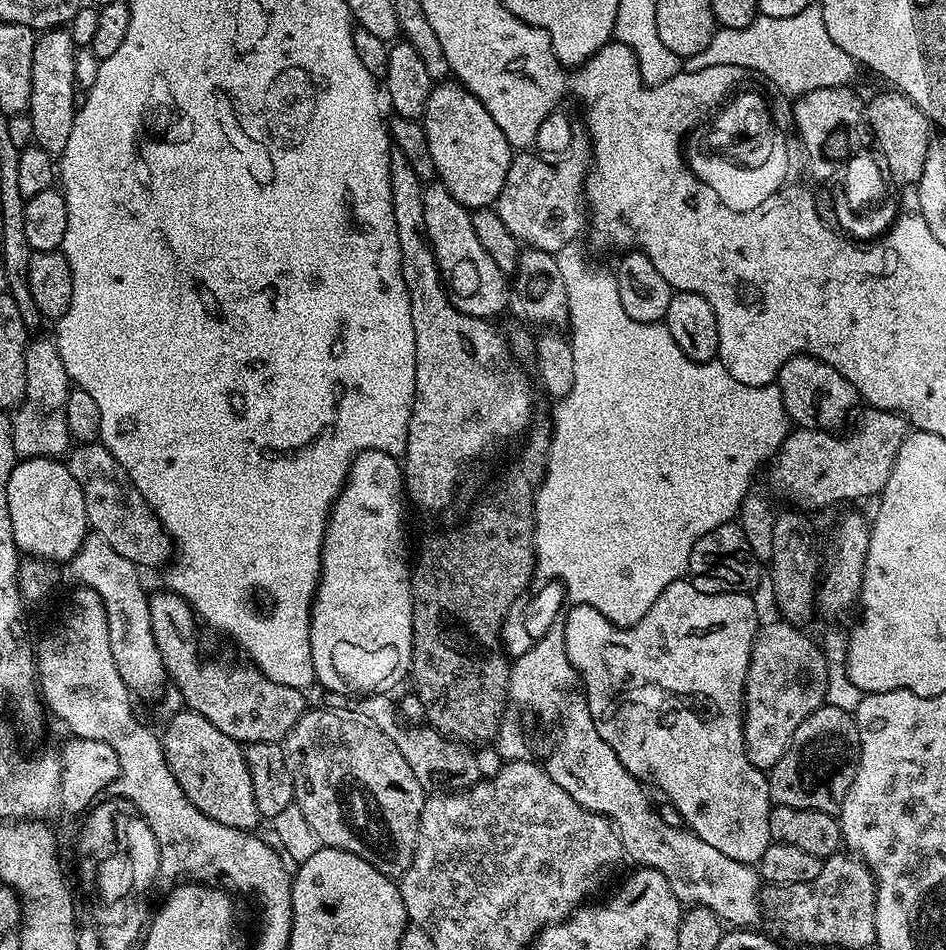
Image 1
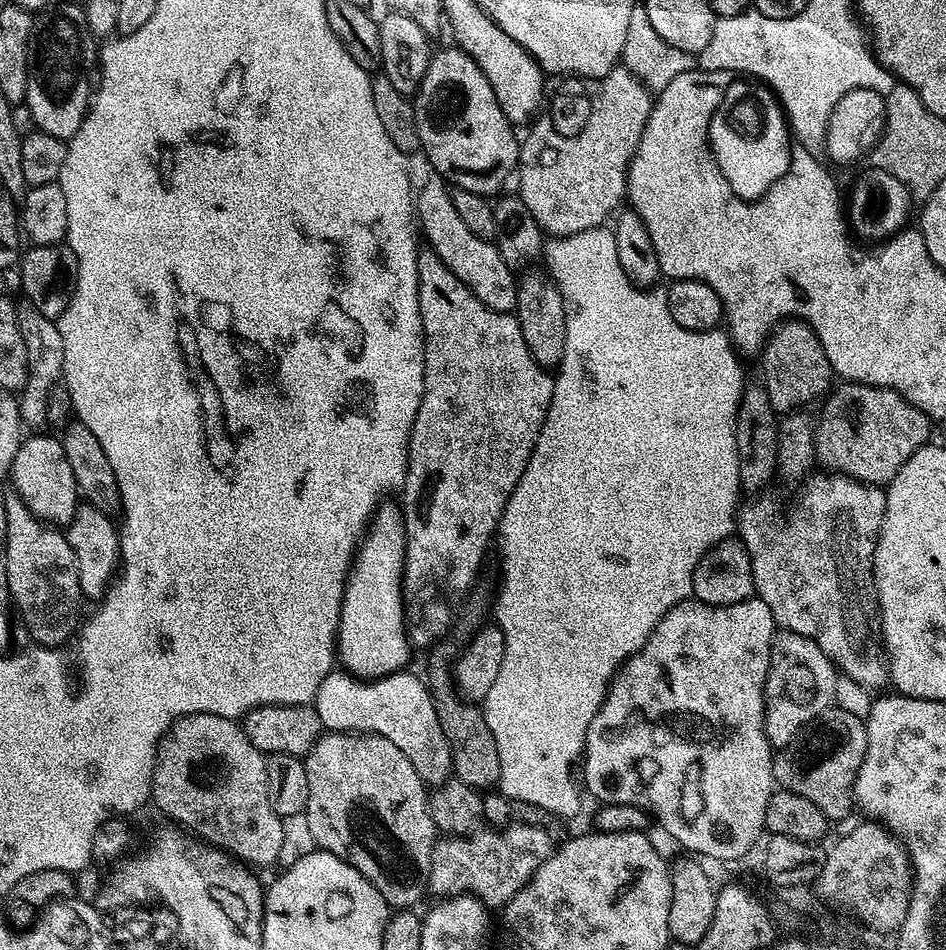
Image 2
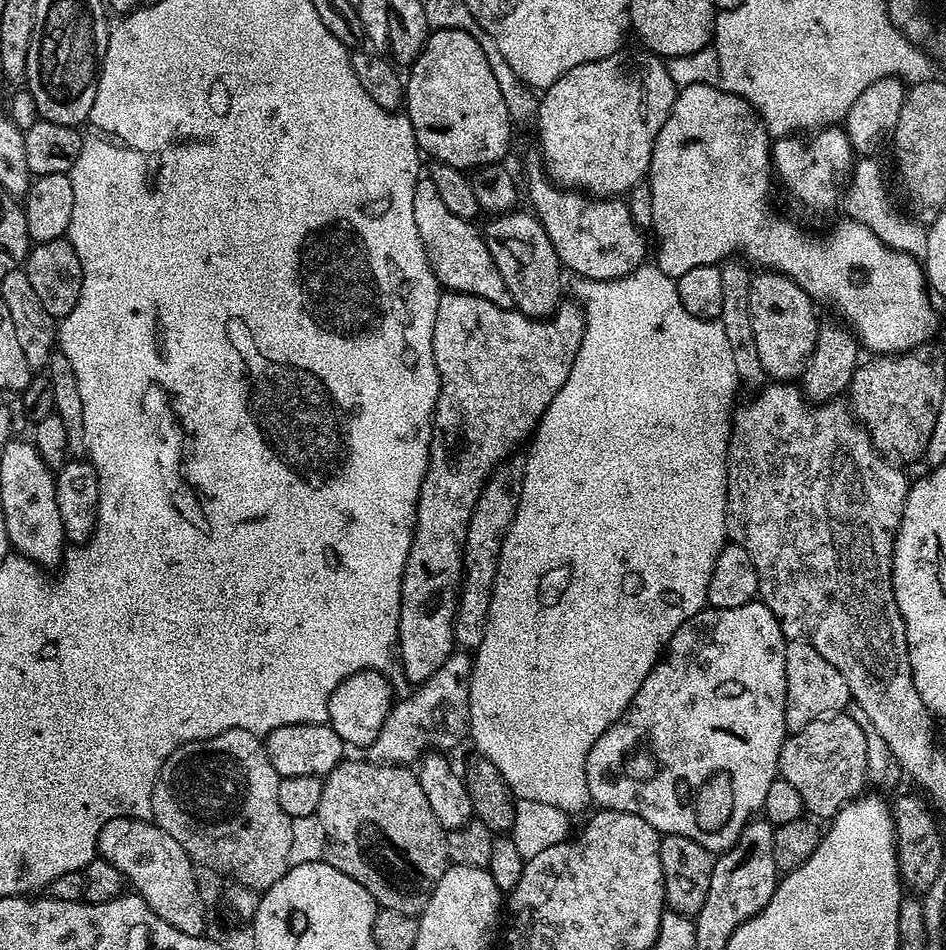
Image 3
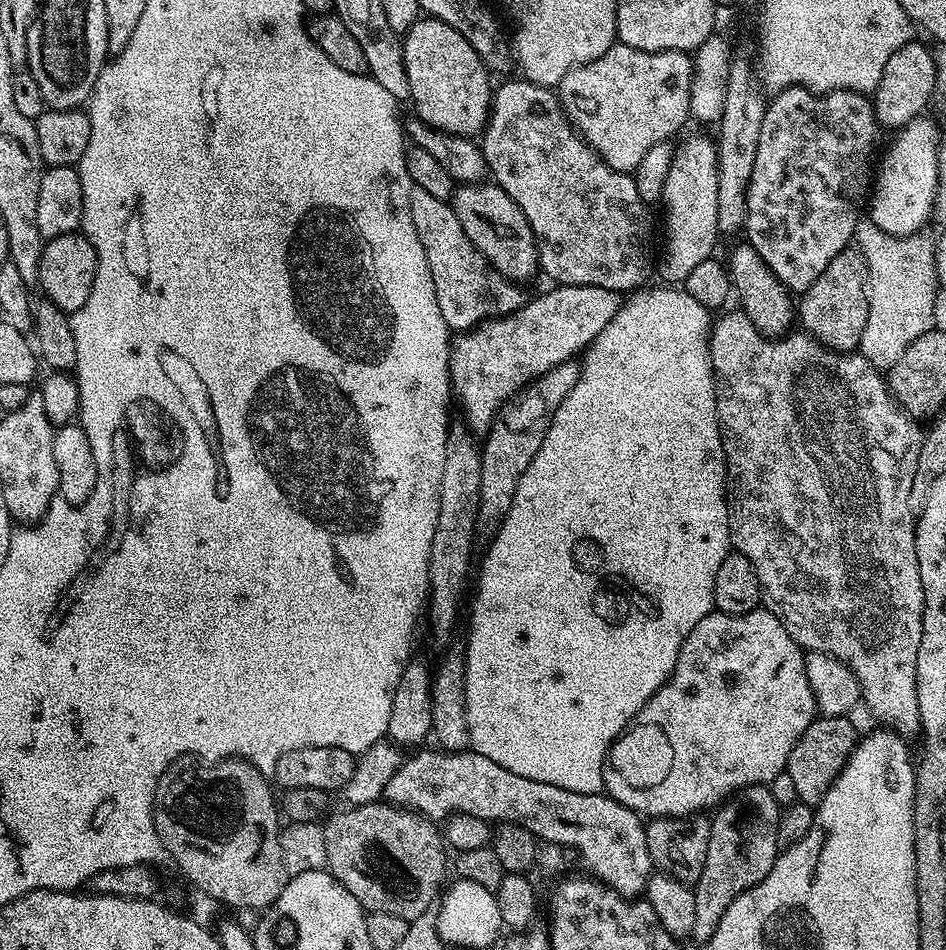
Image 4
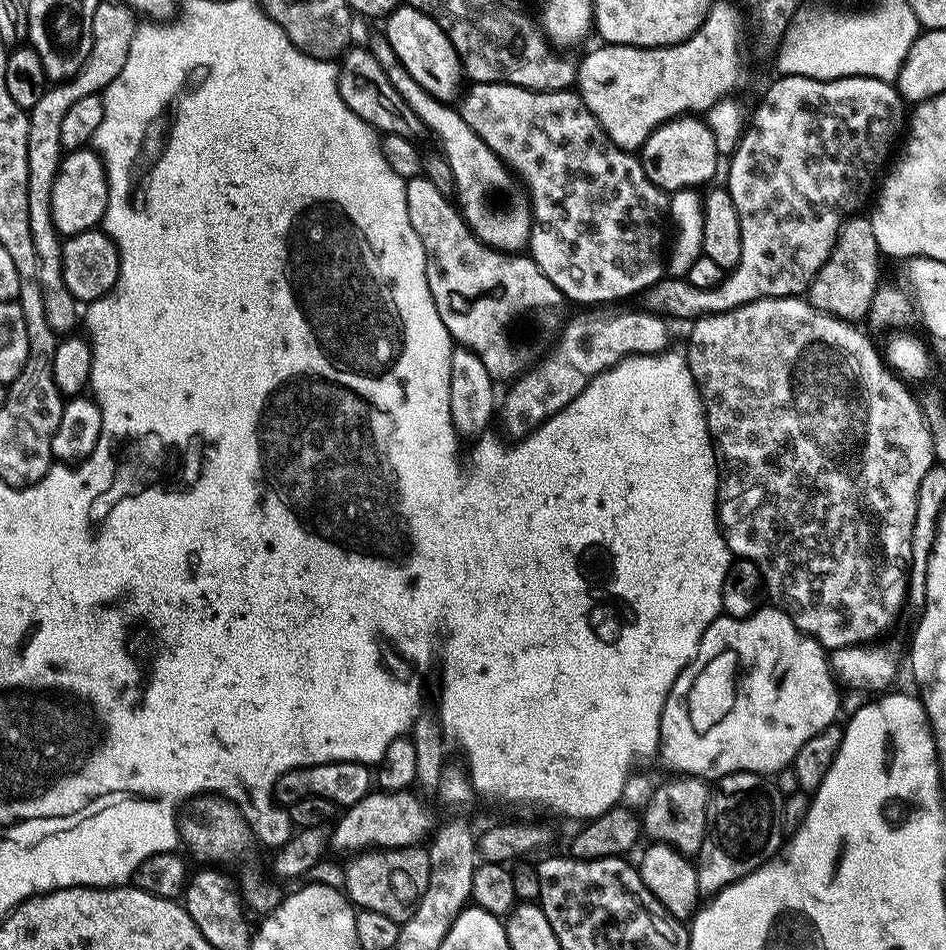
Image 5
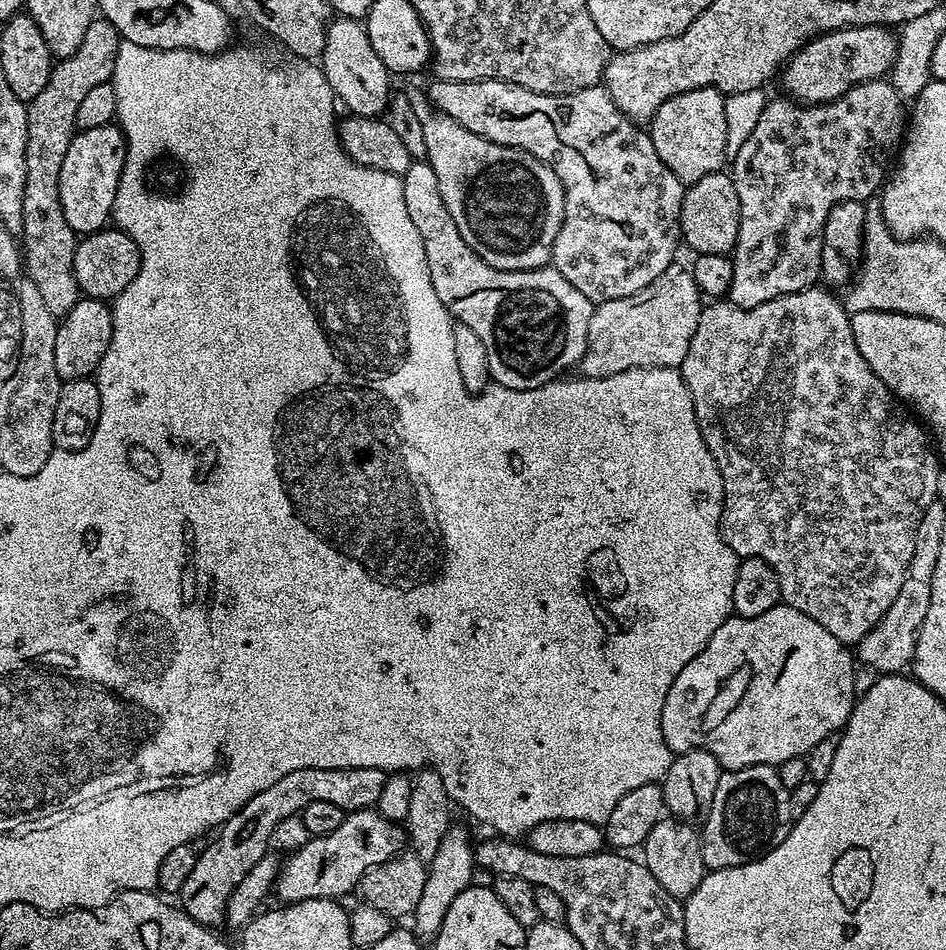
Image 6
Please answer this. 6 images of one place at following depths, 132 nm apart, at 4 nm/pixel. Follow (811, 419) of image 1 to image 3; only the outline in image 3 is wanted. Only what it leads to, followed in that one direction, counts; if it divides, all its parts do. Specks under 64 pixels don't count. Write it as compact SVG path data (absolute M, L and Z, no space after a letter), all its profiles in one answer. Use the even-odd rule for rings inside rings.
M760 270L749 279L750 294L750 327L754 329L754 346L758 346L758 362L762 362L765 377L772 382L792 382L803 373L808 360L815 349L815 342L819 336L821 321L816 321L814 301L788 276L773 274L768 270Z

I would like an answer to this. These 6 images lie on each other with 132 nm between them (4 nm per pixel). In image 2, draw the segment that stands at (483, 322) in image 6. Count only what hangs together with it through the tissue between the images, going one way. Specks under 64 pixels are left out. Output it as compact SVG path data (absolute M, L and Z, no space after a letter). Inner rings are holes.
M435 174L424 185L417 187L414 192L414 211L418 221L419 231L426 239L427 247L433 248L446 262L446 266L470 289L476 297L490 310L495 312L515 313L517 277L514 269L502 258L495 243L478 238L462 222L458 210L454 210L452 193L444 177Z

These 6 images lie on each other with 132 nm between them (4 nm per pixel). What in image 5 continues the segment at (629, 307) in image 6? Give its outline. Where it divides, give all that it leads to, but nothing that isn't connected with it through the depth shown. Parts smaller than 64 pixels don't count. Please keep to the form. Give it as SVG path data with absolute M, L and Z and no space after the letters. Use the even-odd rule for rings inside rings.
M637 310L637 312L620 312L617 316L582 316L563 325L558 339L547 349L546 355L539 362L532 365L527 372L511 381L508 393L502 396L502 403L498 408L498 420L504 423L504 428L512 438L523 438L531 432L537 431L545 420L556 412L561 412L598 374L614 367L619 360L628 356L649 356L662 352L669 344L668 328L665 317L656 316L653 312Z

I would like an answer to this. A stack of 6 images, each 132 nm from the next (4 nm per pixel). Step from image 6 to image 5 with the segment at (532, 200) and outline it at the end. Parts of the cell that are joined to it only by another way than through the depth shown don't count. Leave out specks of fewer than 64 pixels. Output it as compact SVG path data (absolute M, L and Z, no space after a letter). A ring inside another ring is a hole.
M376 34L372 41L367 41L366 47L378 60L378 66L386 70L390 86L394 86L398 94L402 94L402 102L406 102L406 106L410 106L410 110L414 110L414 114L422 118L425 129L431 133L433 131L440 139L439 151L453 170L458 207L472 233L482 243L489 244L500 252L523 253L532 236L533 218L532 202L521 181L514 178L508 165L500 161L498 154L494 154L494 150L490 150L490 146L486 146L486 142L482 142L482 138L478 138L478 134L474 134L474 130L466 126L459 111L451 103L434 98L434 94L422 90L422 86L414 82L410 70L402 66L398 54L394 54L390 42L383 34Z

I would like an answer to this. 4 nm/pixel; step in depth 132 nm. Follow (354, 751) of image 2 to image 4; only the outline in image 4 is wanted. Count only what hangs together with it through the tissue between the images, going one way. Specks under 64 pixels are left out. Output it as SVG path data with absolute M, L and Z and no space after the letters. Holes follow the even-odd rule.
M387 802L362 804L343 811L337 816L329 815L323 825L328 859L326 868L332 873L332 877L342 886L346 886L346 890L350 890L354 898L358 898L365 913L389 912L411 922L423 912L429 911L441 891L440 883L444 880L446 843L441 829L428 817L413 812L410 808L401 808Z

